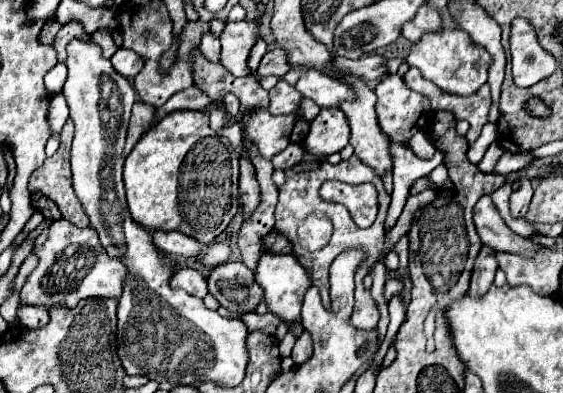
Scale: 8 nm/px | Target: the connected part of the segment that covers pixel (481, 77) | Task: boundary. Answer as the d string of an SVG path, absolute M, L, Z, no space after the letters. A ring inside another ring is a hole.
M443 30L437 34L423 36L423 40L419 40L419 44L411 48L405 62L409 66L419 68L421 76L431 80L433 84L439 84L443 92L449 92L455 96L471 96L487 82L487 74L489 74L489 66L493 58L481 44L475 44L467 36L467 32Z

